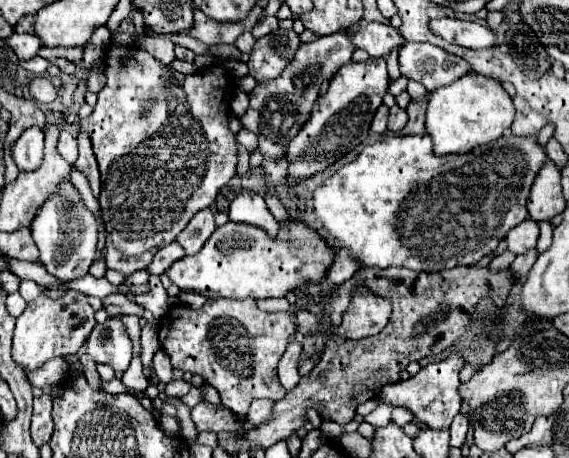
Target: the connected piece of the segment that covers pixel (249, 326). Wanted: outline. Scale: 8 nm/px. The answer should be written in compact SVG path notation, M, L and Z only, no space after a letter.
M208 299L206 305L198 311L188 309L184 305L174 305L168 309L168 313L160 319L160 345L166 351L166 355L172 359L172 365L190 371L196 375L202 375L208 385L212 385L224 403L232 413L244 417L248 413L248 407L258 397L281 400L287 391L280 385L276 375L276 365L280 357L284 355L284 349L288 345L288 337L296 331L296 317L290 311L280 313L264 313L256 307L254 299Z

